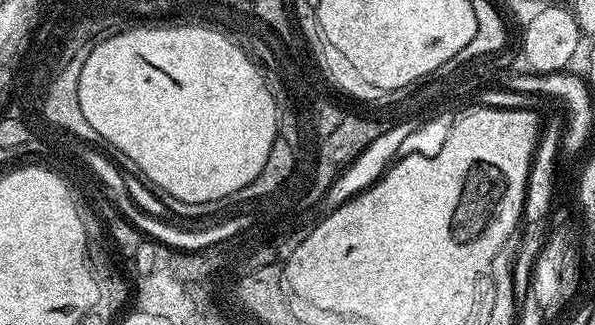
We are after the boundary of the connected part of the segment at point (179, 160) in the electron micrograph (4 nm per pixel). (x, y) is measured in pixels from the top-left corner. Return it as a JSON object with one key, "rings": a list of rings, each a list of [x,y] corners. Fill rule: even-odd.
{"rings":[[[161,27],[157,31],[137,29],[122,32],[118,39],[110,39],[109,45],[101,46],[100,53],[92,53],[84,61],[78,96],[82,107],[86,107],[86,115],[90,115],[90,123],[94,123],[94,127],[98,127],[98,131],[102,131],[106,139],[114,139],[114,143],[118,143],[118,147],[122,147],[126,155],[134,155],[134,159],[142,163],[142,168],[146,175],[150,175],[150,179],[158,179],[158,183],[164,185],[164,191],[174,191],[179,199],[227,200],[230,194],[242,192],[264,169],[274,138],[277,137],[276,105],[272,101],[272,93],[266,88],[263,72],[256,66],[255,60],[241,47],[242,52],[233,41],[235,42],[229,34],[221,35],[213,27]]]}

